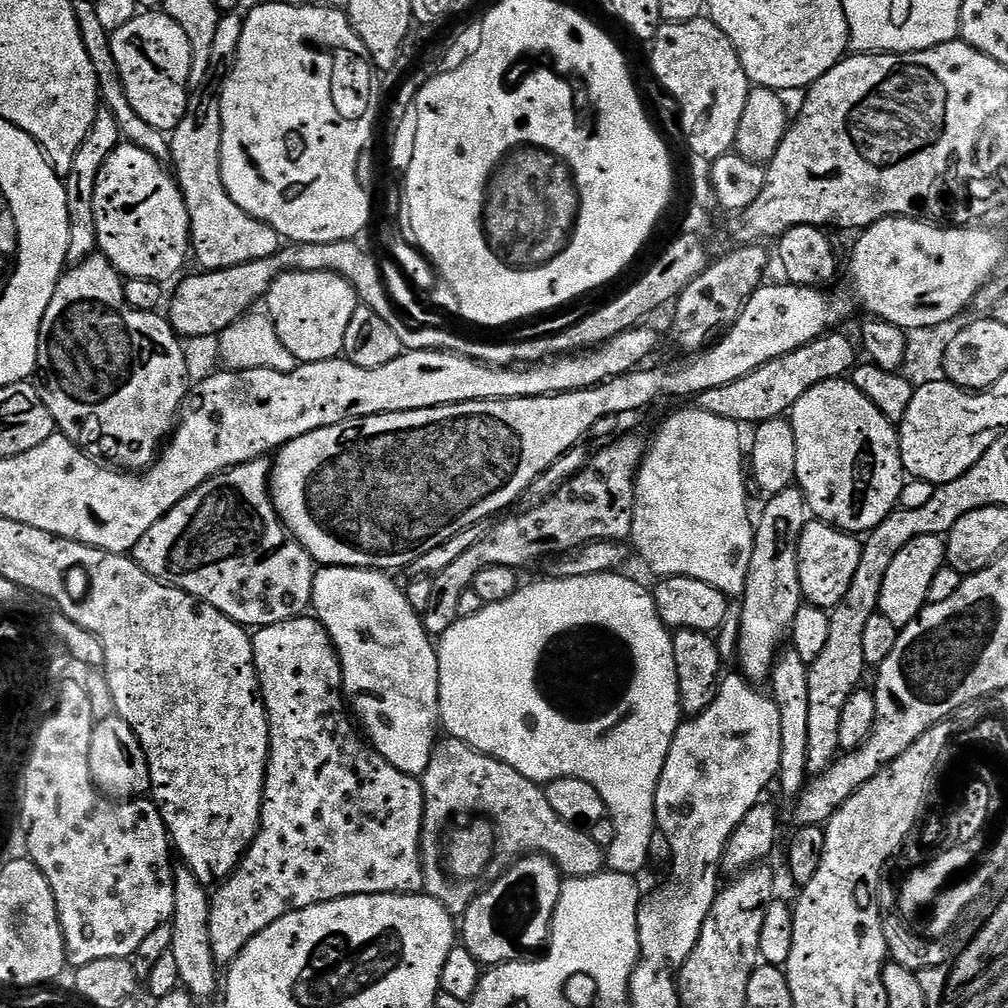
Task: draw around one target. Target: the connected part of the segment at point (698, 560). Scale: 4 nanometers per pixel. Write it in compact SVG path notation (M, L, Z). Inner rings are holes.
M695 406L684 408L676 412L660 428L656 441L651 441L647 449L644 462L640 466L640 472L636 476L636 505L634 506L634 518L632 519L632 534L630 544L633 549L640 551L640 556L657 572L657 577L685 576L686 578L698 578L710 586L714 586L729 598L740 598L744 595L744 583L750 570L750 558L754 550L753 517L748 517L748 488L744 485L746 480L746 448L740 445L741 425L726 418L718 418L718 414L710 414Z

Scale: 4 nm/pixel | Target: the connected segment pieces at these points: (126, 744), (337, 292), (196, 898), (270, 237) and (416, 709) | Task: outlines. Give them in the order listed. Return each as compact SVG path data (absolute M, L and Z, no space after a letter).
M109 714L105 720L97 719L95 721L92 737L90 738L90 774L92 775L92 781L96 783L96 787L99 788L105 796L117 802L144 798L151 793L150 766L146 762L146 754L138 742L134 730L122 717Z
M285 272L272 283L266 297L267 315L272 317L278 338L300 364L337 359L344 351L346 330L358 307L356 291L334 272Z
M177 867L174 871L174 914L172 925L172 953L178 958L180 983L197 998L212 996L216 992L218 965L210 946L210 899L209 889L188 869Z
M219 103L204 104L200 112L195 112L185 116L180 125L170 133L170 164L192 219L190 248L194 253L194 260L201 264L201 269L217 272L223 268L234 268L279 256L282 247L280 235L270 225L246 214L246 210L242 210L242 206L238 206L234 198L230 198L222 182L222 114Z
M317 567L311 611L336 647L344 675L342 691L358 720L360 715L359 723L362 728L364 723L363 731L372 747L398 770L420 778L430 766L432 751L438 743L436 728L438 732L441 727L438 648L424 629L421 613L409 602L407 591L401 585L399 588L388 576L391 575L387 571L374 568Z

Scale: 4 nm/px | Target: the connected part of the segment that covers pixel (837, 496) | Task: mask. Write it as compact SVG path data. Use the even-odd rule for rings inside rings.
M851 379L823 380L818 386L806 390L806 394L802 394L802 398L798 398L798 402L794 402L790 413L790 423L794 430L794 443L798 446L795 483L798 485L800 491L803 492L804 501L808 503L809 513L815 519L822 520L826 524L831 524L833 528L838 528L842 532L867 534L872 529L877 528L899 505L906 473L904 471L904 463L900 457L900 437L897 425L893 421L887 420L878 410L878 406L874 406L874 402L870 402L870 398L866 398L866 394L862 394L862 390L858 390L852 385Z

